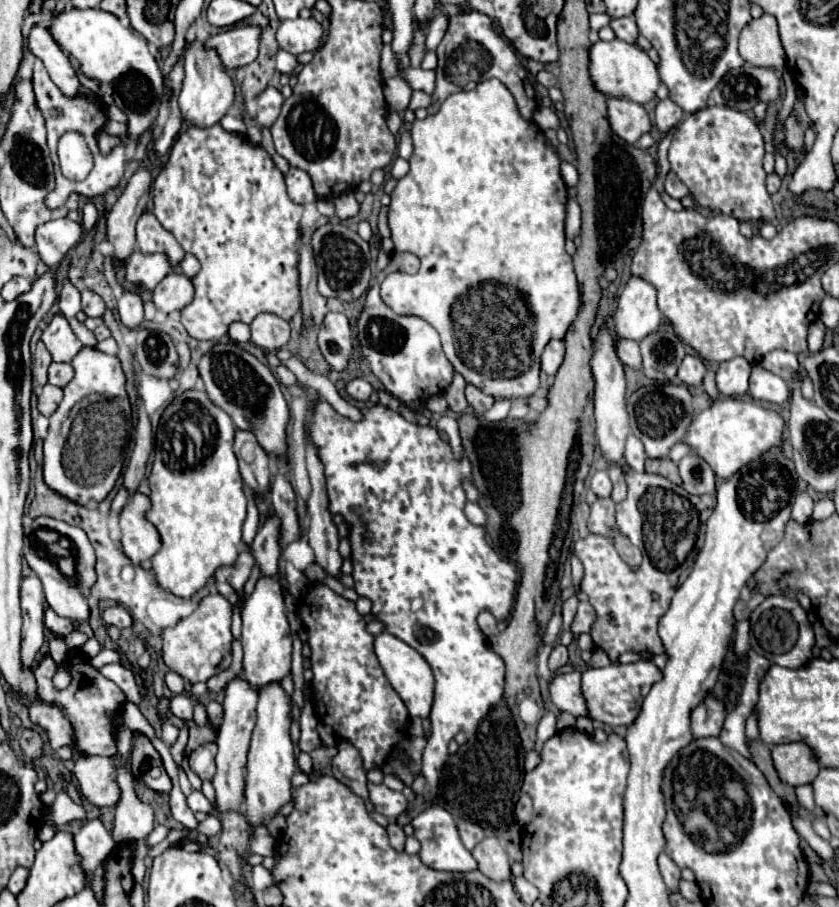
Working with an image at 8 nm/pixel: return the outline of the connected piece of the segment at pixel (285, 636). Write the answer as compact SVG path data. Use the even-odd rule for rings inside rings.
M279 576L271 580L259 578L255 592L249 596L243 608L243 680L253 688L261 690L267 684L281 682L291 674L291 632L289 622L285 618L285 602L279 584Z

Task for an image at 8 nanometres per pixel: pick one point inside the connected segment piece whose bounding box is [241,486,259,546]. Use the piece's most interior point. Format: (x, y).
(251, 522)

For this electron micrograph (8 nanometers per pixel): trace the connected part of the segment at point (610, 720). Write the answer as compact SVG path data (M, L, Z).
M639 660L633 664L609 664L605 668L587 668L583 672L583 696L587 700L589 718L609 726L631 726L641 712L641 704L651 686L663 678L661 668L651 660Z

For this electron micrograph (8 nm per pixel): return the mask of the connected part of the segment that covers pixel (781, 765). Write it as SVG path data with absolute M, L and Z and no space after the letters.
M805 742L777 744L773 746L771 756L779 778L791 786L813 782L821 768L817 756L813 754L813 748Z

